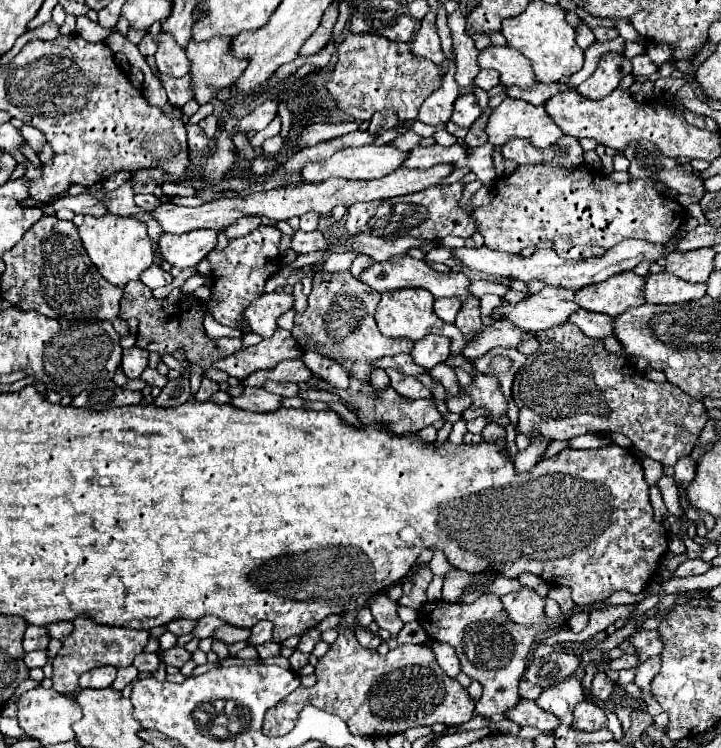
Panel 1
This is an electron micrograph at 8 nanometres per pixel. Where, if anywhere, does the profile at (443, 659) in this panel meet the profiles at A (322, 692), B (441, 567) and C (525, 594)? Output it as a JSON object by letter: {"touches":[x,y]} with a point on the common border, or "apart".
{"A":{"touches":[440,665]},"B":"apart","C":"apart"}

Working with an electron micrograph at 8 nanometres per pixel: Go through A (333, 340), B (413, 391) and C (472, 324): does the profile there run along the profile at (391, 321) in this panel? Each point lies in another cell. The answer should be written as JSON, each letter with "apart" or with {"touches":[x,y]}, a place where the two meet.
{"A":{"touches":[380,330]},"B":"apart","C":{"touches":[460,331]}}

